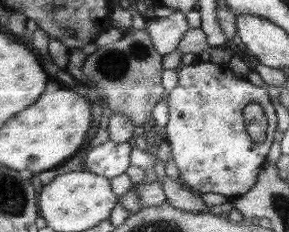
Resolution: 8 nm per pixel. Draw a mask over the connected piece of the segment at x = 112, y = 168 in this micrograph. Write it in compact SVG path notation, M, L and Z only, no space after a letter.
M107 141L98 144L86 154L85 170L108 180L118 177L131 166L130 152L128 143Z

